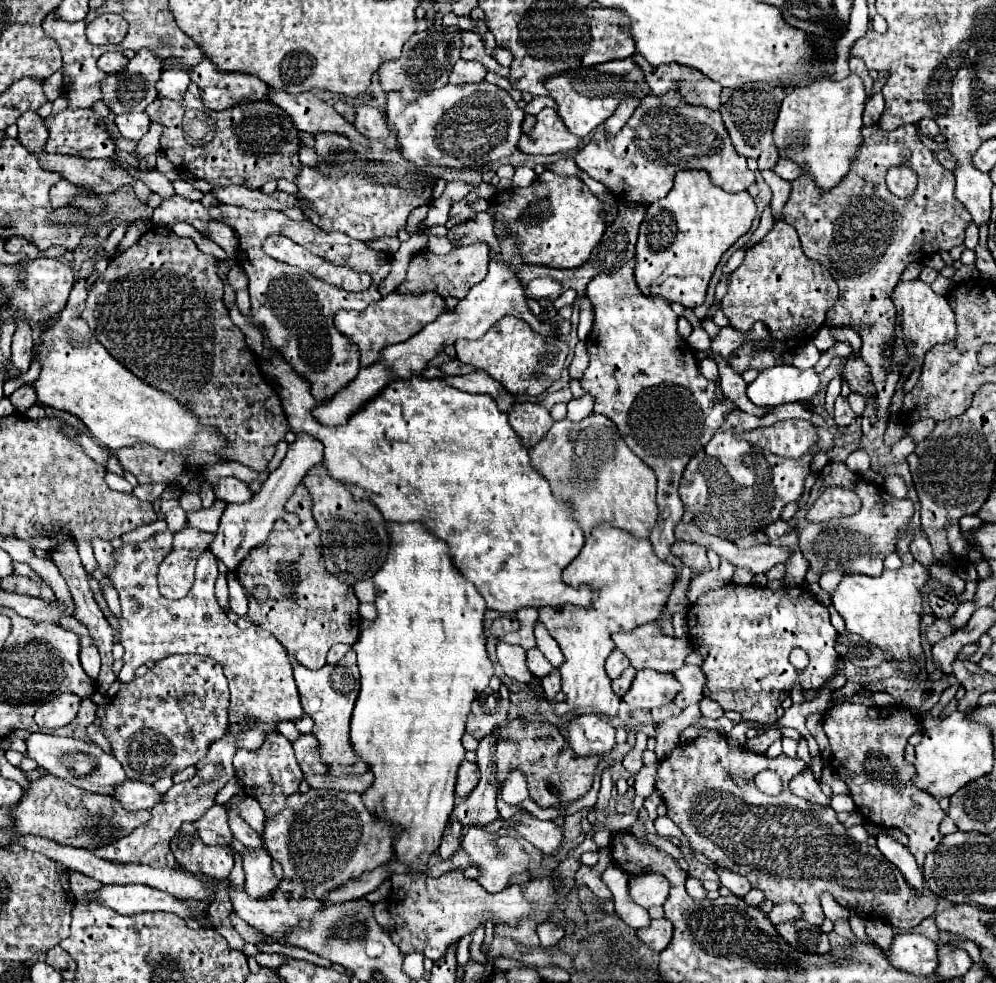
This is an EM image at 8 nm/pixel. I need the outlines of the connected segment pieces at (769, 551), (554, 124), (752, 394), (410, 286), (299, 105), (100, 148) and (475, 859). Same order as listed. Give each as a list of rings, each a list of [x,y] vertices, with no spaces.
[[[699,530],[699,544],[711,546],[711,550],[715,550],[721,558],[727,558],[737,568],[749,568],[753,574],[769,572],[775,564],[787,562],[789,554],[791,554],[789,548],[781,548],[781,546],[773,546],[773,544],[759,544],[759,546],[741,550],[735,544],[731,544],[729,540],[705,534],[701,530]]]
[[[553,110],[537,114],[537,124],[529,136],[527,134],[521,136],[519,150],[529,154],[559,154],[577,150],[581,144],[583,140],[573,136],[565,128],[557,110]]]
[[[773,366],[763,370],[751,384],[747,396],[755,406],[779,406],[789,402],[809,402],[819,392],[819,374],[795,366]]]
[[[473,242],[469,246],[453,248],[445,256],[437,256],[429,250],[421,250],[411,258],[407,278],[403,284],[397,288],[401,294],[423,294],[423,292],[435,292],[441,298],[455,296],[455,298],[465,298],[471,286],[475,286],[485,278],[487,274],[487,264],[489,264],[489,244],[485,242]]]
[[[269,88],[269,100],[279,104],[289,116],[293,118],[293,124],[299,130],[305,132],[339,132],[347,138],[351,138],[355,144],[367,146],[367,138],[363,138],[353,124],[343,120],[333,106],[325,104],[321,98],[317,98],[313,92],[299,92],[299,94],[287,94],[275,88]]]
[[[67,108],[59,114],[51,114],[45,118],[49,140],[45,144],[45,152],[51,154],[75,154],[81,158],[111,158],[115,154],[115,144],[105,132],[103,120],[89,108]]]
[[[473,826],[473,828],[467,830],[467,834],[461,840],[461,846],[467,852],[467,856],[471,858],[471,864],[481,870],[481,874],[475,880],[487,892],[501,892],[507,886],[511,886],[511,878],[515,874],[533,872],[537,868],[537,864],[533,862],[533,858],[521,848],[521,844],[515,838],[511,838],[511,836],[499,836],[497,832],[487,832],[487,830],[477,828],[477,826]]]

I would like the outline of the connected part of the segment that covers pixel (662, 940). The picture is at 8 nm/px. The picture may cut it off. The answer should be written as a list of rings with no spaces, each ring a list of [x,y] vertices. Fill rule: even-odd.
[[[665,918],[661,920],[651,920],[651,924],[647,928],[637,930],[637,938],[647,944],[649,948],[653,948],[655,952],[661,952],[669,946],[673,936],[673,924]]]

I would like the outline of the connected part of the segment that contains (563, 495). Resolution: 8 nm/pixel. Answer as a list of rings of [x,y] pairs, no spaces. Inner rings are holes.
[[[591,414],[581,422],[571,422],[567,418],[555,422],[545,438],[541,438],[529,452],[533,466],[549,480],[553,494],[559,500],[571,502],[571,510],[585,536],[589,536],[591,528],[599,522],[611,522],[615,528],[623,528],[639,538],[649,538],[651,528],[657,522],[657,504],[655,504],[655,472],[641,458],[637,458],[621,434],[617,426],[603,414]]]

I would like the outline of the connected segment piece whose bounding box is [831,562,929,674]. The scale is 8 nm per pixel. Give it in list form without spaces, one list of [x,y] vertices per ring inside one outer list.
[[[919,562],[903,564],[899,570],[883,570],[881,576],[845,574],[839,586],[831,592],[831,602],[845,620],[849,632],[859,634],[869,644],[887,650],[893,656],[893,662],[903,664],[905,674],[915,674],[911,672],[913,662],[923,656],[919,620],[923,602],[921,586],[927,582],[927,578],[929,572]]]

